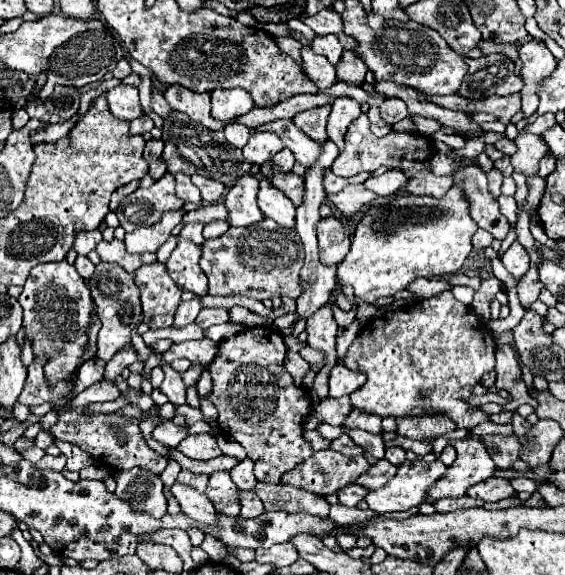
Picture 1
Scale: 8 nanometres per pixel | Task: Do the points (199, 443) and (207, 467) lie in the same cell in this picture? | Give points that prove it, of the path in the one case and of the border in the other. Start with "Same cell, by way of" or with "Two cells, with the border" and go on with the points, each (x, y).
Two cells, with the border (176, 449), (178, 452), (181, 452), (181, 455), (187, 456), (189, 459), (199, 461), (211, 460), (212, 458), (216, 458), (216, 456), (222, 455)

